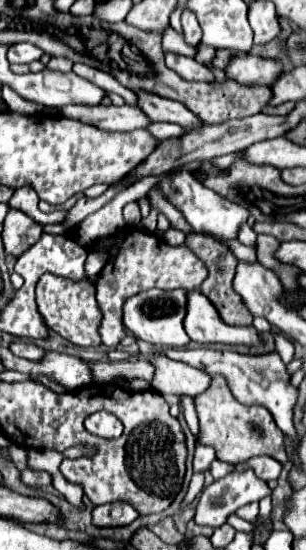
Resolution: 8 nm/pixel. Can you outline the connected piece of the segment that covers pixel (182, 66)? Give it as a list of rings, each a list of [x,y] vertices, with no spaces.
[[[165,54],[165,62],[171,70],[175,70],[181,78],[185,80],[197,80],[197,82],[215,82],[215,76],[211,74],[209,68],[199,64],[195,58],[179,56],[179,54]]]

